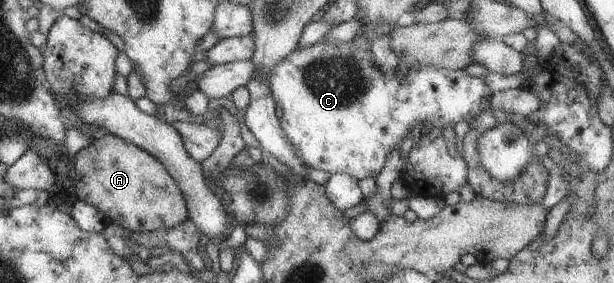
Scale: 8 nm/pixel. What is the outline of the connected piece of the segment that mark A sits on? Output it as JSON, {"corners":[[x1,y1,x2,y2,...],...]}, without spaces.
{"corners":[[105,134,81,149,74,160,77,197,96,206,104,214,106,225,116,223,131,232,151,232,189,218,184,196,172,176,158,159,137,145]]}

